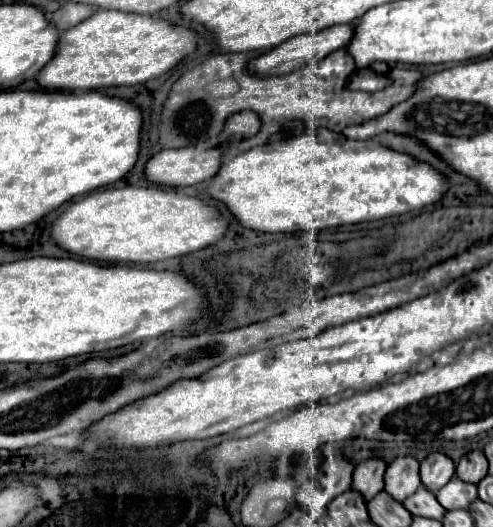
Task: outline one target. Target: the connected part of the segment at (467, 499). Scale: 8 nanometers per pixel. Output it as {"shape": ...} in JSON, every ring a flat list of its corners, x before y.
{"shape":[[454,476,452,482,448,482,444,488,440,488,436,492,436,498,446,510,468,508,476,500,476,486,466,484,466,482,458,482,458,478]]}

